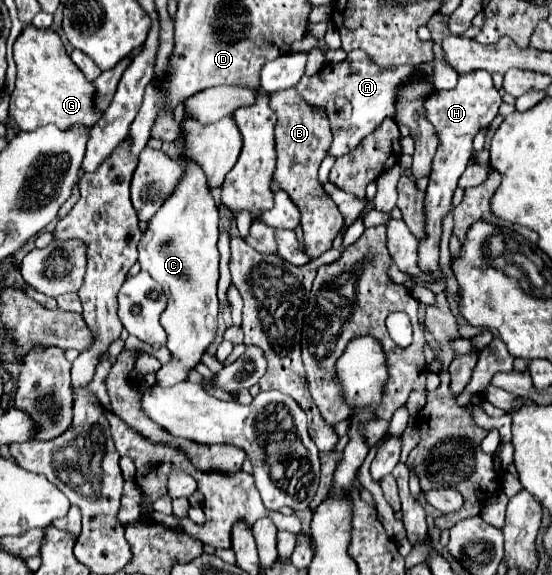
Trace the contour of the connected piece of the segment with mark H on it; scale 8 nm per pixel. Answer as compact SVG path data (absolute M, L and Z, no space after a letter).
M476 70L472 74L460 76L458 86L454 90L434 90L424 102L424 112L428 114L426 118L428 118L428 122L432 122L432 126L440 138L440 144L438 144L438 152L434 156L430 184L426 188L426 196L424 196L426 228L424 228L424 238L420 240L420 248L418 248L418 268L436 282L446 282L446 274L442 272L442 268L438 264L442 220L452 210L454 190L456 190L458 180L460 180L462 172L466 170L470 154L472 154L472 140L482 128L486 128L494 120L500 104L502 104L502 98L492 84L492 76L484 70Z

